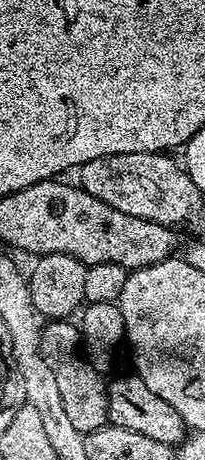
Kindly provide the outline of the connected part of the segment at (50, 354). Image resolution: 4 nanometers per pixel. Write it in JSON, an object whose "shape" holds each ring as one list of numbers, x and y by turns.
{"shape":[[52,320,43,327,43,331,42,356,46,356,46,364,50,364,50,372,54,372,54,380,70,424,74,424,74,428,78,428,82,435,109,425,106,378,88,363,82,353,82,339,77,323,72,320]]}

